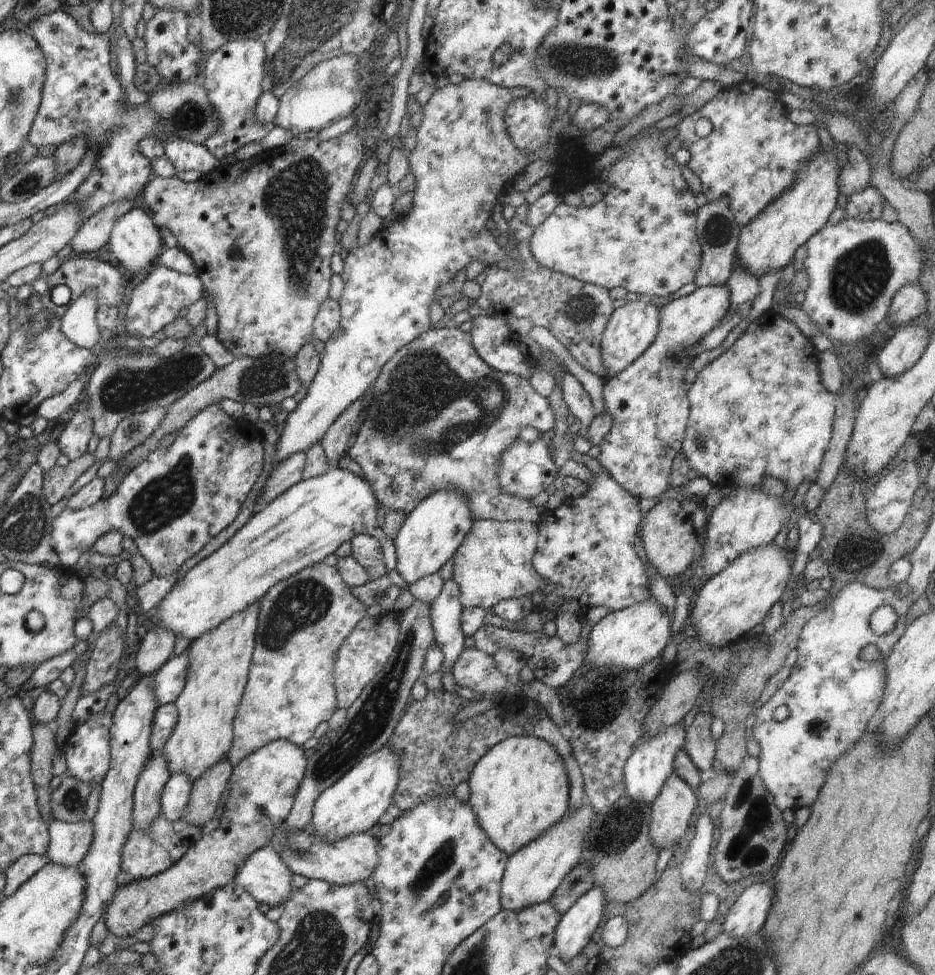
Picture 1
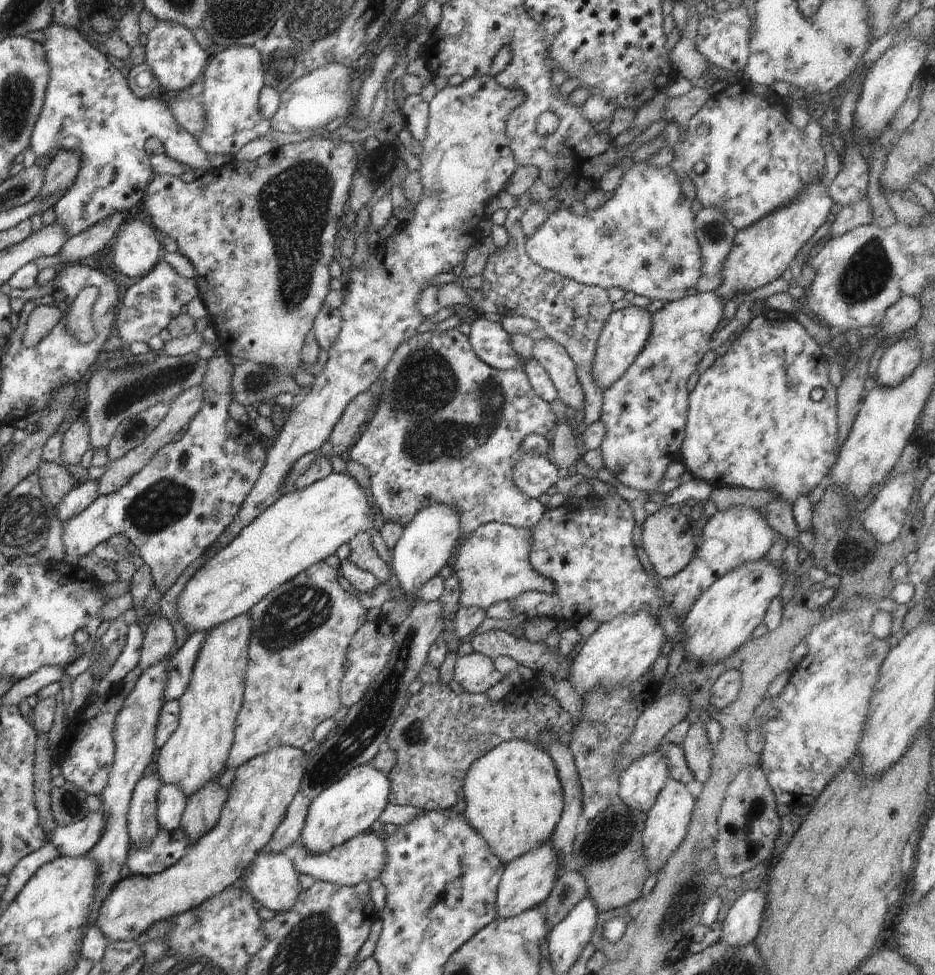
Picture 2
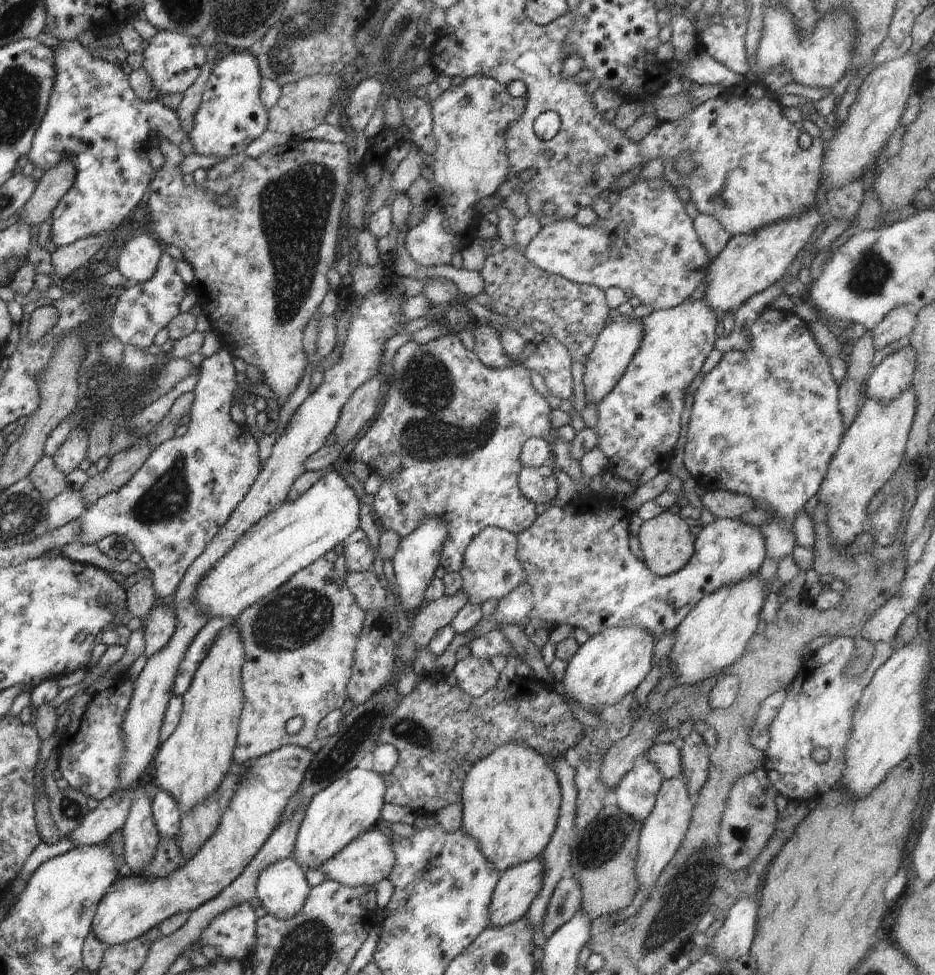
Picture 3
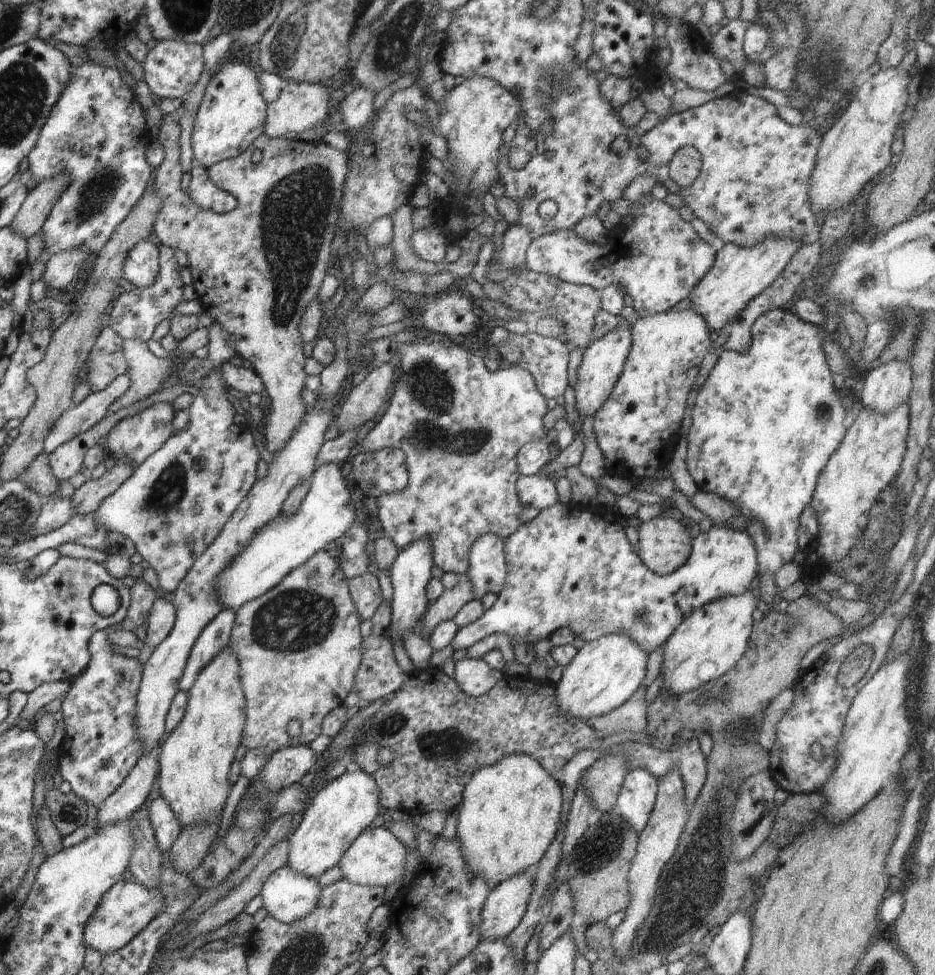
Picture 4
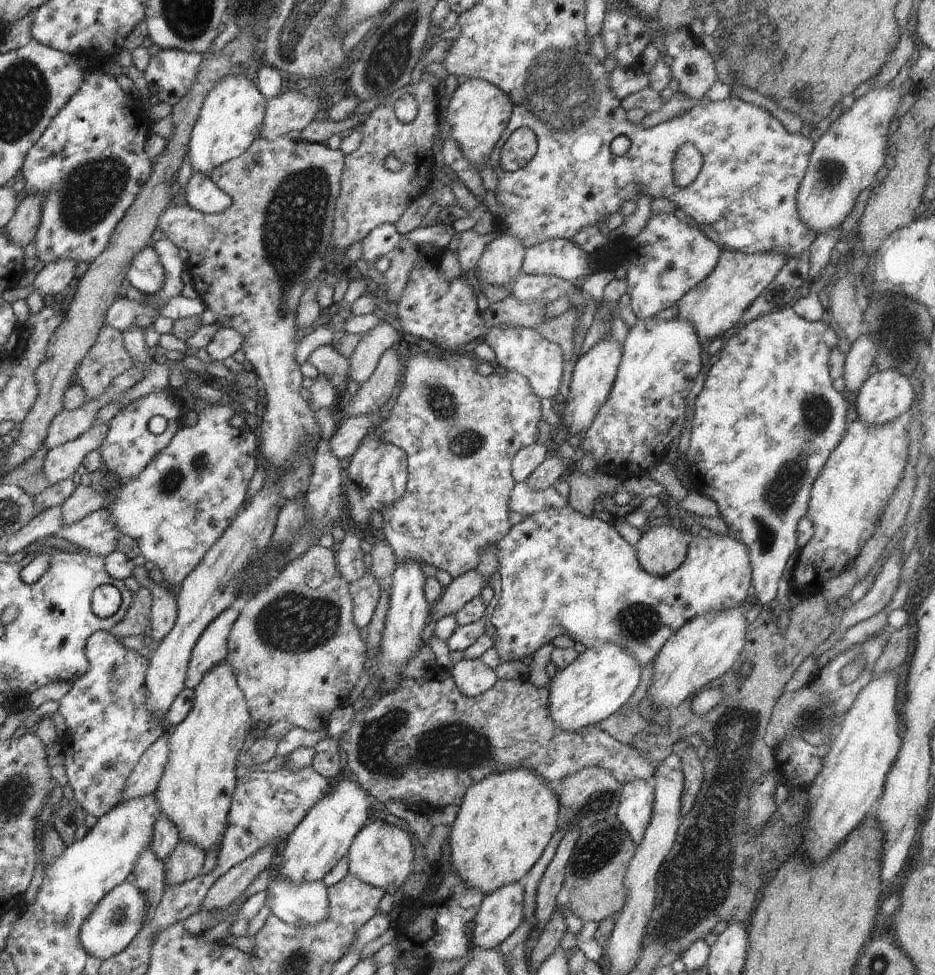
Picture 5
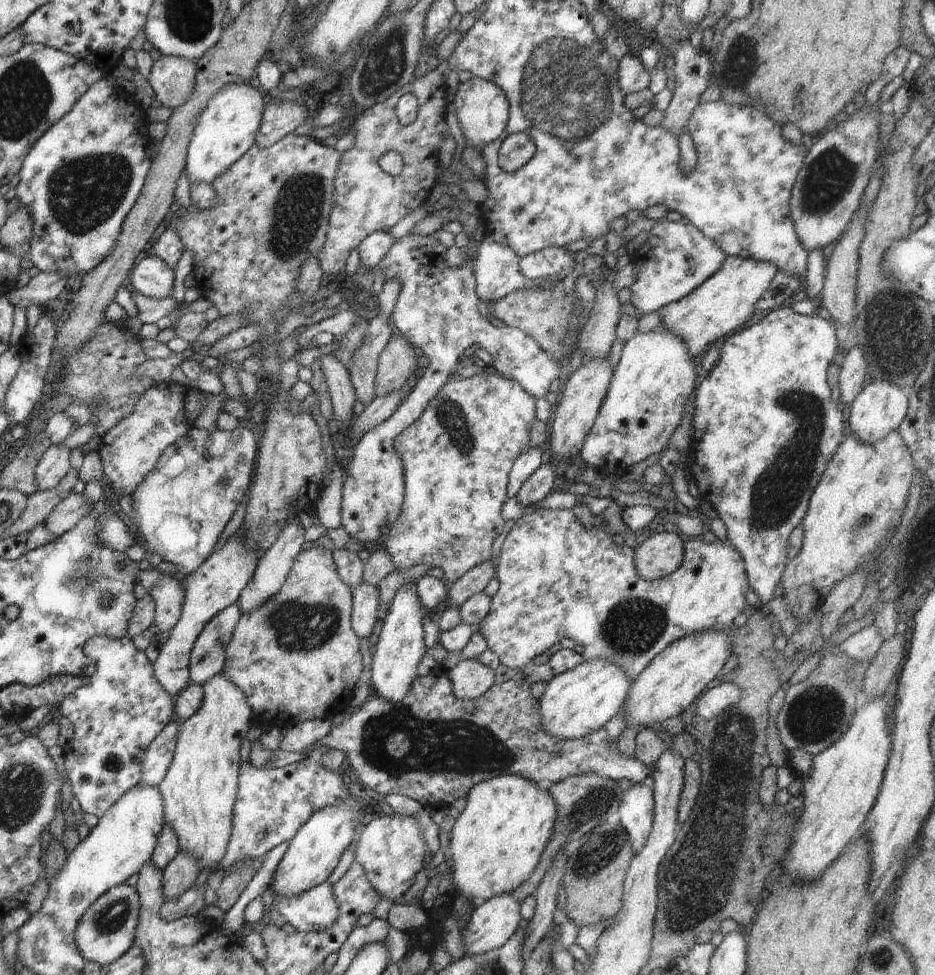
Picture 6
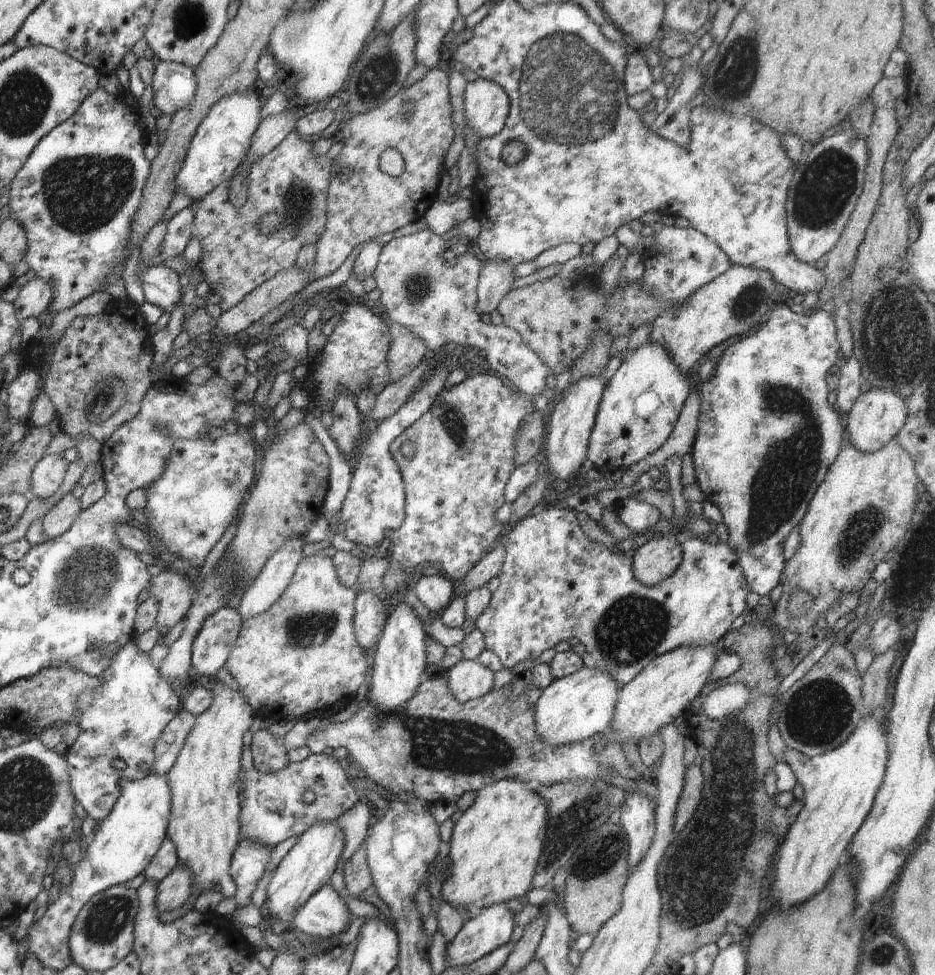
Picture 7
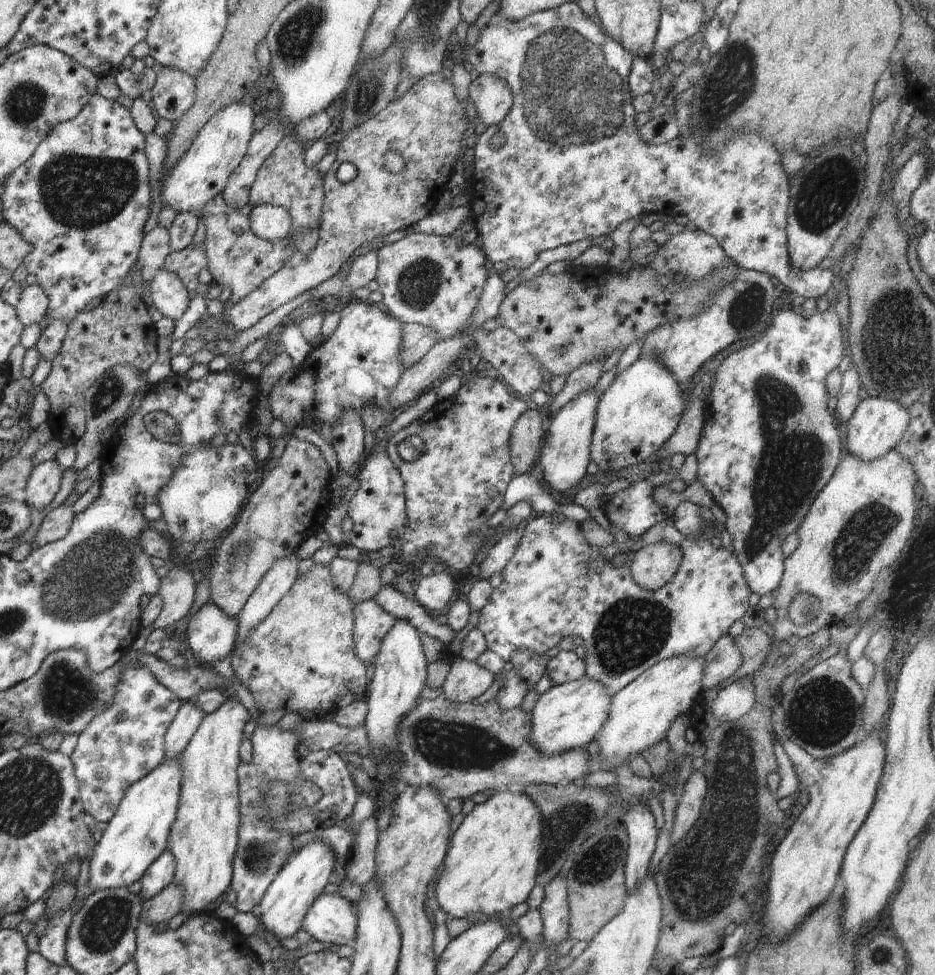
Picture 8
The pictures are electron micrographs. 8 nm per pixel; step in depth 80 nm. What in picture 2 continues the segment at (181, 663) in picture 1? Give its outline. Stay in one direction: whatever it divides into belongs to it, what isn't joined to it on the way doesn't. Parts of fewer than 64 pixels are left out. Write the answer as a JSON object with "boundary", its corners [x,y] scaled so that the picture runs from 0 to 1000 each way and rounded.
{"boundary":[[[225,646],[203,649],[197,663],[186,673],[182,673],[180,695],[178,695],[178,706],[175,706],[178,720],[191,718],[199,709],[203,701],[205,685],[210,681],[212,669],[214,669],[214,663],[222,650],[225,650]]]}

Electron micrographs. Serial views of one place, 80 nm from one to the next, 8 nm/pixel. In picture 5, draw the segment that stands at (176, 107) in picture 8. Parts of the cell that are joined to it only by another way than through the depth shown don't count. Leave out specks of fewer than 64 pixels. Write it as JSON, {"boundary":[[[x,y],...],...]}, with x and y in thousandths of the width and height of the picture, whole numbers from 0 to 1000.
{"boundary":[[[171,50],[160,59],[155,73],[160,95],[172,104],[188,108],[210,86],[218,62],[216,54]]]}

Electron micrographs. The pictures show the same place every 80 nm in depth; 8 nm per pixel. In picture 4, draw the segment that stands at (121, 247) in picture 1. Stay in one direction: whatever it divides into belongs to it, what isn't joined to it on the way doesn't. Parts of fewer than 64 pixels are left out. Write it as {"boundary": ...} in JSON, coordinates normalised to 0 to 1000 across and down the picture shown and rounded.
{"boundary":[[[167,246],[148,248],[135,263],[132,283],[147,295],[158,295],[170,277],[170,257]]]}

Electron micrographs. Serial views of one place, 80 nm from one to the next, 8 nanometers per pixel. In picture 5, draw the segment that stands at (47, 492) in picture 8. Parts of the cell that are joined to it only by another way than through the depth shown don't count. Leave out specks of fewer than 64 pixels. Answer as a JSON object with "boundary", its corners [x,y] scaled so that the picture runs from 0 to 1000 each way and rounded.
{"boundary":[[[117,433],[99,436],[91,445],[79,452],[53,461],[47,472],[47,490],[53,497],[71,491],[76,491],[82,484],[83,479],[89,476],[92,466],[106,463],[107,457],[113,451]]]}

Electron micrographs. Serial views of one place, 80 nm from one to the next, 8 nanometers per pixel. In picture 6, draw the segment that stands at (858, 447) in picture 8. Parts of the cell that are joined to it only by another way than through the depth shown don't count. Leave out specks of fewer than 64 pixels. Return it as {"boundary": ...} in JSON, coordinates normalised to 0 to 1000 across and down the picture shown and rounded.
{"boundary":[[[936,390],[932,394],[923,395],[920,404],[910,412],[909,427],[907,437],[921,453],[932,456],[933,454],[943,452],[949,445],[960,441],[969,425],[971,425],[972,410],[971,400],[956,396],[953,392],[947,390]]]}

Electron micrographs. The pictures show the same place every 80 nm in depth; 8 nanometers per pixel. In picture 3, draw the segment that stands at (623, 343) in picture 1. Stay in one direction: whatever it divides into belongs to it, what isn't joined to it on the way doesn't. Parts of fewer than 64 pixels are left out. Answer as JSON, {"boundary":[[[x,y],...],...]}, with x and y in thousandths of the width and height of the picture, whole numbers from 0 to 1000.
{"boundary":[[[658,322],[658,330],[650,331],[644,336],[642,344],[639,346],[635,357],[626,373],[625,378],[625,402],[627,403],[627,413],[637,414],[652,404],[659,397],[662,389],[674,375],[674,371],[681,363],[684,351],[687,351],[687,327],[674,324]]]}

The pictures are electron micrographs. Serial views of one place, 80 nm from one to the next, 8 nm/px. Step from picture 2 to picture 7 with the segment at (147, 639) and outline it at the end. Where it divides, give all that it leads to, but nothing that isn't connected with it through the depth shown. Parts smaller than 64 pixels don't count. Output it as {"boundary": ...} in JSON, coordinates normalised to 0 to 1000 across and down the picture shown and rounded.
{"boundary":[[[178,583],[171,589],[160,591],[158,607],[169,615],[166,643],[174,648],[197,635],[205,619],[206,602],[201,595]]]}

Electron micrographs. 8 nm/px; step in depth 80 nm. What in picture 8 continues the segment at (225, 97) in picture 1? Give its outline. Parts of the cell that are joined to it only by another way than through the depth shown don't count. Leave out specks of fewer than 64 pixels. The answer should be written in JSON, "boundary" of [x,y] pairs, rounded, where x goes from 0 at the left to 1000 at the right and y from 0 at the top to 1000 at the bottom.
{"boundary":[[[248,105],[242,111],[233,113],[227,119],[220,129],[214,133],[203,153],[191,164],[190,168],[178,178],[173,187],[174,212],[182,211],[184,215],[193,217],[207,217],[213,225],[210,240],[207,240],[206,251],[216,252],[220,247],[218,240],[218,228],[216,217],[222,205],[239,198],[246,181],[257,169],[257,166],[265,156],[267,144],[273,135],[272,122],[274,117],[270,115],[267,108],[258,105]]]}

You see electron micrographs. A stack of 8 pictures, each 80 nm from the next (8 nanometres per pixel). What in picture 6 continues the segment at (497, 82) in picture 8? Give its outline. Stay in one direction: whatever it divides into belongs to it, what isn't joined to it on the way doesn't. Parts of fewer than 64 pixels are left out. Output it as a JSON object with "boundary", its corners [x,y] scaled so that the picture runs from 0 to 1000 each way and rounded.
{"boundary":[[[505,79],[496,86],[492,85],[483,107],[488,110],[490,127],[498,146],[501,150],[509,152],[508,154],[518,154],[518,150],[522,150],[539,136],[545,109],[539,94],[527,85],[512,79]]]}

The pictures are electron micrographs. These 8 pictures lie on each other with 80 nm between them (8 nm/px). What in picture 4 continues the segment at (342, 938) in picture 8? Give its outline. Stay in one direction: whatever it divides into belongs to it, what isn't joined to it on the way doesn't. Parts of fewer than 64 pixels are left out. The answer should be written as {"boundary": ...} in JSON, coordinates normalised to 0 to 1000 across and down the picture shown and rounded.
{"boundary":[[[306,886],[289,896],[278,919],[288,939],[313,948],[339,931],[343,913],[336,902],[314,895]]]}

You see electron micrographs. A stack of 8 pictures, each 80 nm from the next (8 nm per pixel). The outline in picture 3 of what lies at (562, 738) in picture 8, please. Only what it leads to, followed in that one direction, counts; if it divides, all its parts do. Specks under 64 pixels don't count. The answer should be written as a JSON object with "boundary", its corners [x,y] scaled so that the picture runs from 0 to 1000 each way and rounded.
{"boundary":[[[655,642],[644,646],[622,661],[607,679],[601,697],[603,712],[631,730],[636,730],[637,724],[658,724],[672,712],[678,711],[697,687],[702,659],[697,648],[684,642]]]}

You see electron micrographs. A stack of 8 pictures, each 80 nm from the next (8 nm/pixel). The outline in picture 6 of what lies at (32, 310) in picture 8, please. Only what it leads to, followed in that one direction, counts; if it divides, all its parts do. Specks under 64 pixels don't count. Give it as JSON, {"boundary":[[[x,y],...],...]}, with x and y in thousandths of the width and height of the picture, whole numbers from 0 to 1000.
{"boundary":[[[35,278],[34,285],[26,295],[13,297],[9,303],[6,303],[7,308],[13,312],[14,316],[24,316],[28,319],[30,314],[39,312],[45,317],[48,316],[49,310],[62,306],[62,303],[72,293],[73,283],[68,279],[40,279]]]}

